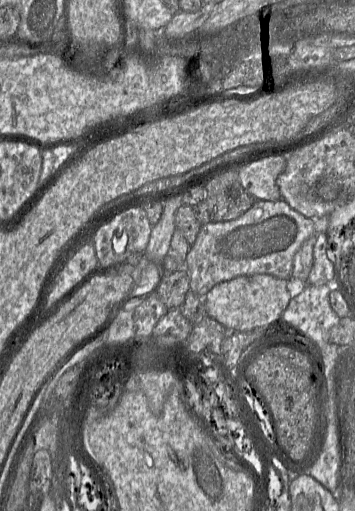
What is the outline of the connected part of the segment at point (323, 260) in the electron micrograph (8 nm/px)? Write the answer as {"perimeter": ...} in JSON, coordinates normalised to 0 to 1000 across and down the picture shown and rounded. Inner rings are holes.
{"perimeter":[[[893,454],[882,479],[882,519],[865,556],[910,558],[935,556],[946,560],[946,523],[921,497],[921,460],[918,454]]]}

